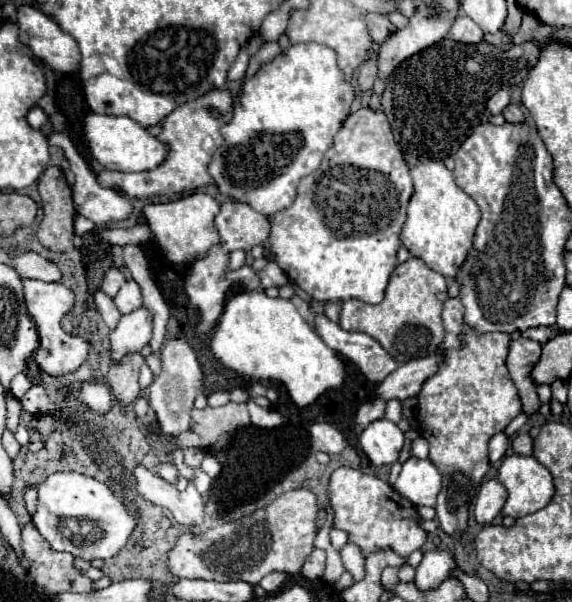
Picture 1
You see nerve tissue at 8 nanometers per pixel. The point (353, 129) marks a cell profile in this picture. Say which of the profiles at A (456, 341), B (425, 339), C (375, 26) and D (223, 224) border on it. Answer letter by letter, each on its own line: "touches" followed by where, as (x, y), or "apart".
A: apart
B: touches (383, 296)
C: apart
D: touches (269, 231)

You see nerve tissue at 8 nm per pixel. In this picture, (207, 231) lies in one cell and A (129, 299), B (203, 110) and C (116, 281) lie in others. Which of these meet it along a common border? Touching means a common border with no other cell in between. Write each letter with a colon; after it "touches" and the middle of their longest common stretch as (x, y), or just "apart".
A: apart
B: touches (191, 190)
C: apart

